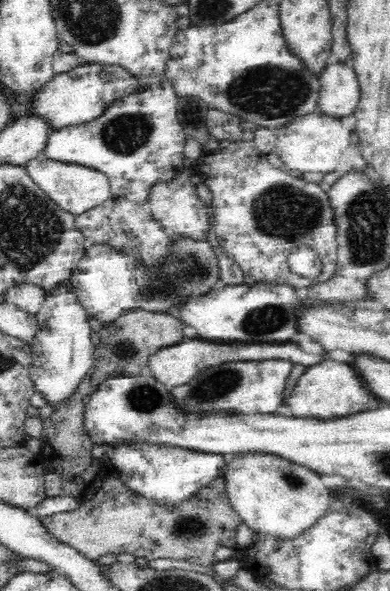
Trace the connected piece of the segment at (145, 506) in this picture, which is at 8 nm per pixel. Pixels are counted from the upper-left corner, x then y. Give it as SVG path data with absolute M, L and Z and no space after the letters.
M110 476L86 485L83 497L84 503L78 511L51 515L41 520L61 543L68 544L93 562L106 553L131 553L136 558L144 557L148 560L185 559L199 568L209 566L215 561L215 551L220 545L236 547L237 544L236 529L240 525L241 517L230 505L229 498L224 492L223 478L212 481L210 486L198 491L196 497L192 497L192 501L188 501L184 507L180 507L174 513L153 505L148 499L128 490L118 479Z

